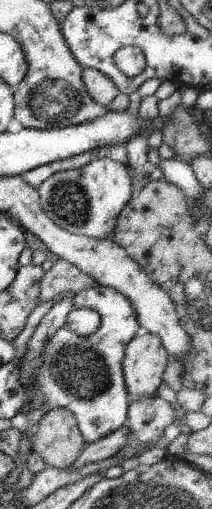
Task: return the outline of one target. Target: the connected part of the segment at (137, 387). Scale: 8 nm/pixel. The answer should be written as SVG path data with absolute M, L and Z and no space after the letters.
M148 332L134 335L126 343L121 369L129 400L154 394L161 383L166 358L168 353L158 335Z

